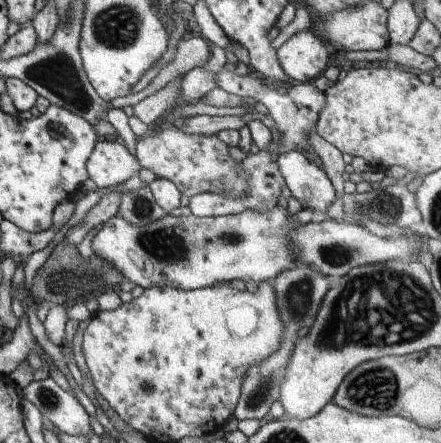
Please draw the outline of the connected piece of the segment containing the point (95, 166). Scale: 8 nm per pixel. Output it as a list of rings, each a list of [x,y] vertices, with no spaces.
[[[107,137],[99,139],[96,142],[93,152],[89,155],[86,162],[88,178],[97,184],[99,190],[104,187],[115,186],[124,183],[129,177],[138,174],[141,166],[137,157],[133,157],[127,147],[116,137]]]

